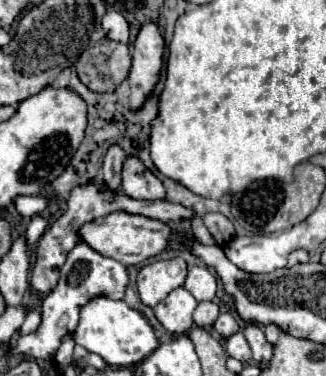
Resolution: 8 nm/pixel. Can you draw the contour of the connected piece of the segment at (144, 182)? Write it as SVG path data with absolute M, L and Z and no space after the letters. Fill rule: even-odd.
M129 156L125 160L121 188L131 198L139 198L139 200L165 198L163 196L165 188L161 184L161 180L153 172L149 172L145 168L145 164L141 164L141 160L137 160L137 156Z

